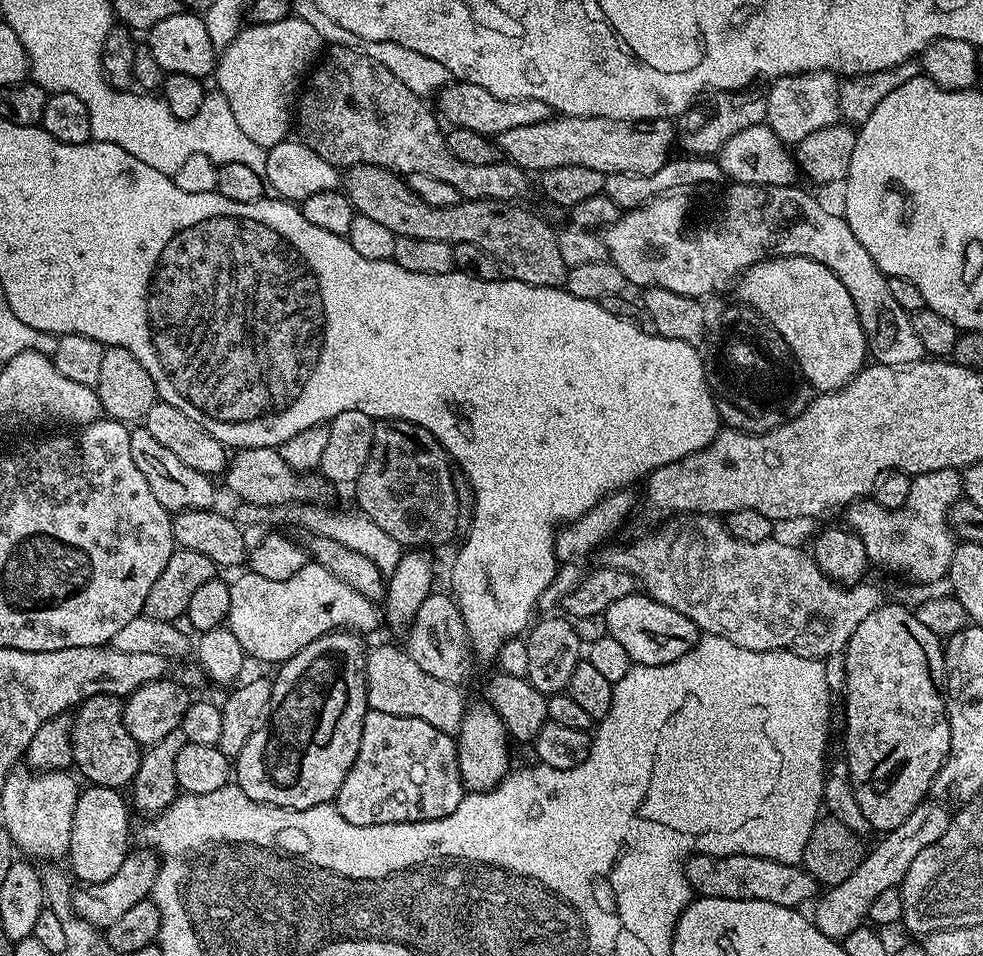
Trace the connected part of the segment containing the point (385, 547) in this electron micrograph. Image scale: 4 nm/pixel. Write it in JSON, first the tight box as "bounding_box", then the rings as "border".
{"bounding_box":[238,501,404,574],"border":[[[315,501],[277,504],[274,507],[258,507],[243,503],[240,508],[238,518],[245,527],[260,524],[266,526],[265,528],[272,528],[277,525],[275,522],[300,524],[302,527],[310,529],[311,533],[332,538],[332,540],[344,544],[346,548],[350,548],[372,560],[383,574],[390,574],[404,553],[403,545],[395,542],[390,534],[379,529],[371,519],[356,510],[351,510],[352,512],[329,510],[326,504]]]}

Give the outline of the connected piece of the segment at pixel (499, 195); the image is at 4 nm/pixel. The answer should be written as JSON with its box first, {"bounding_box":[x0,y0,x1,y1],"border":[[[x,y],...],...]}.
{"bounding_box":[298,44,530,202],"border":[[[334,44],[315,65],[299,97],[298,136],[310,150],[320,154],[326,162],[335,164],[340,170],[347,170],[356,164],[369,164],[385,168],[403,178],[410,174],[430,174],[430,178],[439,178],[449,186],[454,186],[454,190],[458,190],[458,194],[465,200],[516,202],[519,201],[516,200],[519,196],[527,194],[530,176],[517,164],[501,162],[490,166],[474,166],[470,162],[462,162],[462,158],[454,158],[454,154],[448,149],[448,141],[442,128],[440,132],[441,121],[433,109],[433,113],[428,109],[428,104],[425,97],[402,86],[402,82],[398,82],[398,78],[394,78],[394,74],[390,74],[386,66],[378,66],[378,62],[371,60],[359,47]]]}

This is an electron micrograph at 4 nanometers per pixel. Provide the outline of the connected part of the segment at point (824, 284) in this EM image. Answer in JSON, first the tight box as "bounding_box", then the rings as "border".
{"bounding_box":[735,256,869,393],"border":[[[770,256],[766,260],[760,260],[754,266],[750,266],[735,281],[736,296],[741,305],[753,308],[759,316],[766,318],[768,323],[774,326],[774,330],[778,330],[778,334],[784,339],[787,351],[790,353],[791,359],[794,361],[799,375],[803,377],[807,383],[816,389],[817,393],[836,392],[839,388],[843,388],[859,373],[861,368],[865,367],[866,361],[869,359],[868,343],[864,337],[862,330],[862,322],[858,322],[858,310],[854,310],[854,302],[850,299],[850,293],[846,291],[846,286],[842,286],[842,282],[838,282],[838,278],[830,270],[826,270],[824,264],[814,262],[810,258],[802,258],[801,256]]]}

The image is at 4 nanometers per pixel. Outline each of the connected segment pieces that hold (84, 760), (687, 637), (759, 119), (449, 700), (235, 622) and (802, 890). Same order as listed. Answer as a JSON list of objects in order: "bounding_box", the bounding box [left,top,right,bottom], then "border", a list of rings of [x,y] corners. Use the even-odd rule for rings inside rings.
[{"bounding_box":[72,696,142,790],"border":[[[91,696],[75,709],[72,716],[72,762],[77,769],[80,767],[79,775],[84,775],[89,785],[117,790],[131,785],[142,767],[142,748],[130,738],[130,730],[126,730],[121,697]]]},{"bounding_box":[604,594,701,666],"border":[[[633,594],[626,598],[618,598],[614,606],[604,611],[607,635],[619,642],[630,654],[633,665],[662,666],[682,658],[701,638],[701,631],[686,614],[678,614],[678,610],[670,610],[670,606],[662,606],[653,596]]]},{"bounding_box":[678,91,768,158],"border":[[[763,91],[709,92],[692,101],[678,120],[678,148],[681,153],[701,158],[715,157],[742,130],[765,123],[768,118],[768,97]]]},{"bounding_box":[364,644,466,734],"border":[[[380,644],[377,648],[371,648],[367,649],[364,662],[368,707],[371,711],[398,714],[406,718],[422,718],[422,722],[430,722],[430,726],[434,726],[438,730],[449,734],[459,733],[460,723],[466,711],[466,703],[464,704],[464,696],[457,685],[442,682],[442,678],[433,678],[430,674],[426,674],[426,670],[420,669],[414,663],[414,658],[410,658],[403,647],[394,648],[390,644]]]},{"bounding_box":[226,563,382,666],"border":[[[316,563],[304,564],[302,570],[286,578],[286,582],[262,578],[262,574],[254,574],[251,570],[241,571],[240,574],[236,581],[229,583],[230,610],[226,626],[234,634],[234,638],[238,638],[245,657],[252,659],[253,656],[264,664],[279,666],[328,632],[347,630],[365,634],[364,632],[372,632],[376,627],[381,627],[382,612],[374,601],[364,597],[358,589],[352,589],[346,582],[339,581],[334,574]]]},{"bounding_box":[684,854,818,909],"border":[[[730,854],[729,856],[689,855],[684,861],[684,873],[688,885],[697,897],[734,898],[735,900],[757,900],[774,902],[774,906],[799,909],[800,904],[815,901],[818,885],[800,864],[783,864],[770,858],[758,858],[750,854]]]}]

